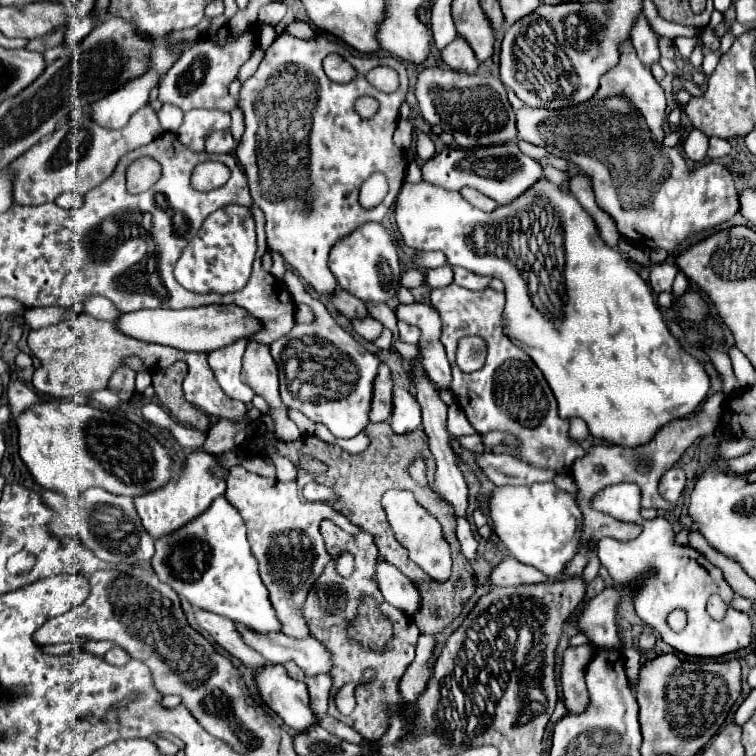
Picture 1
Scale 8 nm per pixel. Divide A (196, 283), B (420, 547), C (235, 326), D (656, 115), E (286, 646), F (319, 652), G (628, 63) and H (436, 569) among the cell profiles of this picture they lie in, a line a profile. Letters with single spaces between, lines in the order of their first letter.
A
B H
C
D G
E F

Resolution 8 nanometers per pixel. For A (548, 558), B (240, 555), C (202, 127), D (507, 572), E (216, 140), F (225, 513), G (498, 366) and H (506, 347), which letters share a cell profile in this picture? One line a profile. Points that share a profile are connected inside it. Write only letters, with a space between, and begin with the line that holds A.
A
B F
C
D
E
G H

